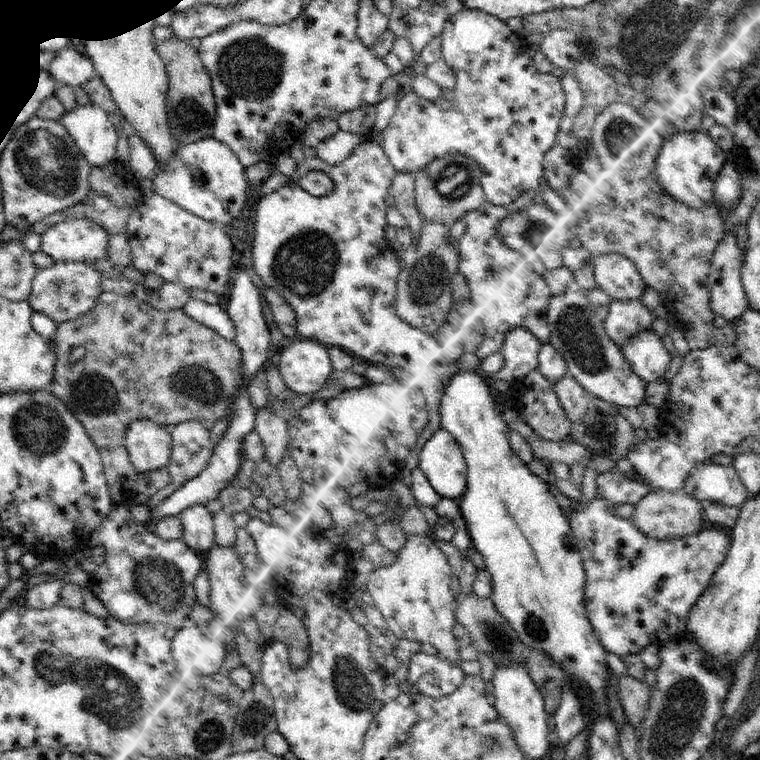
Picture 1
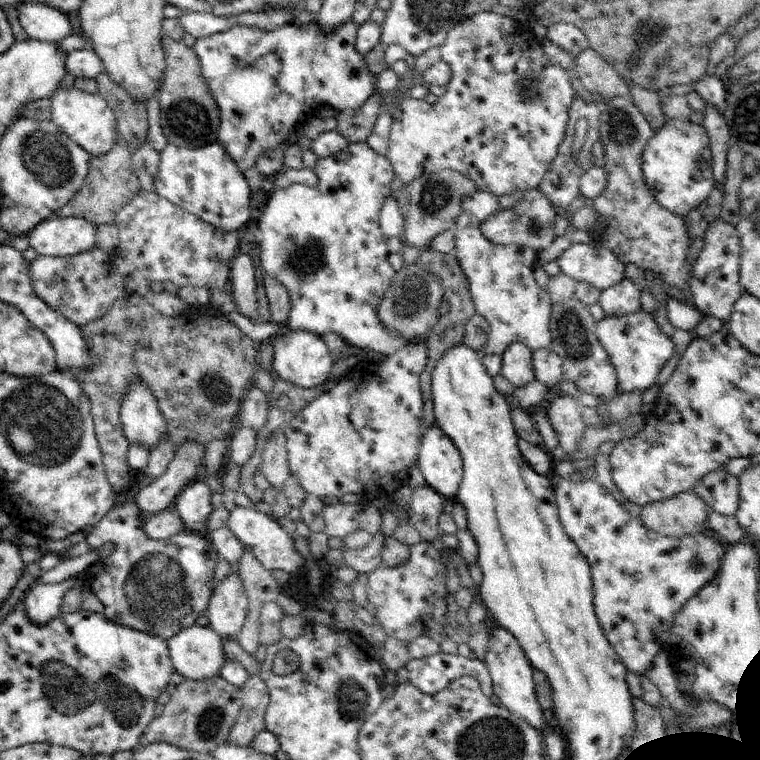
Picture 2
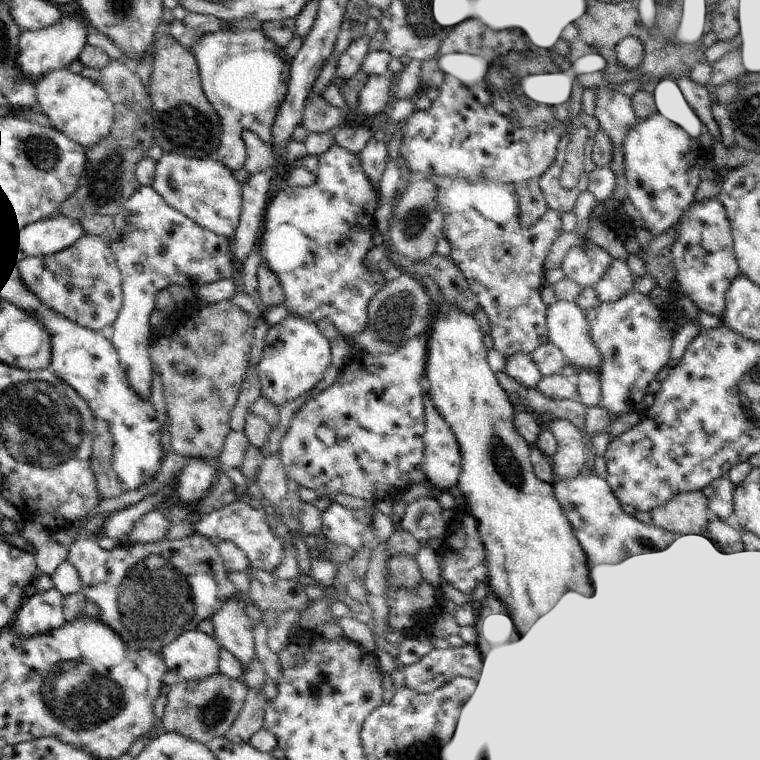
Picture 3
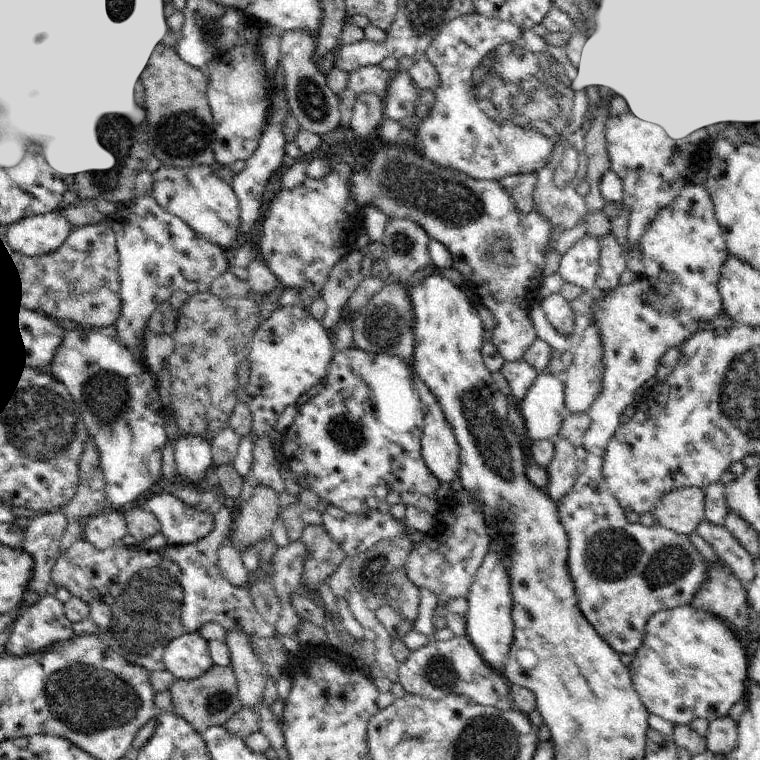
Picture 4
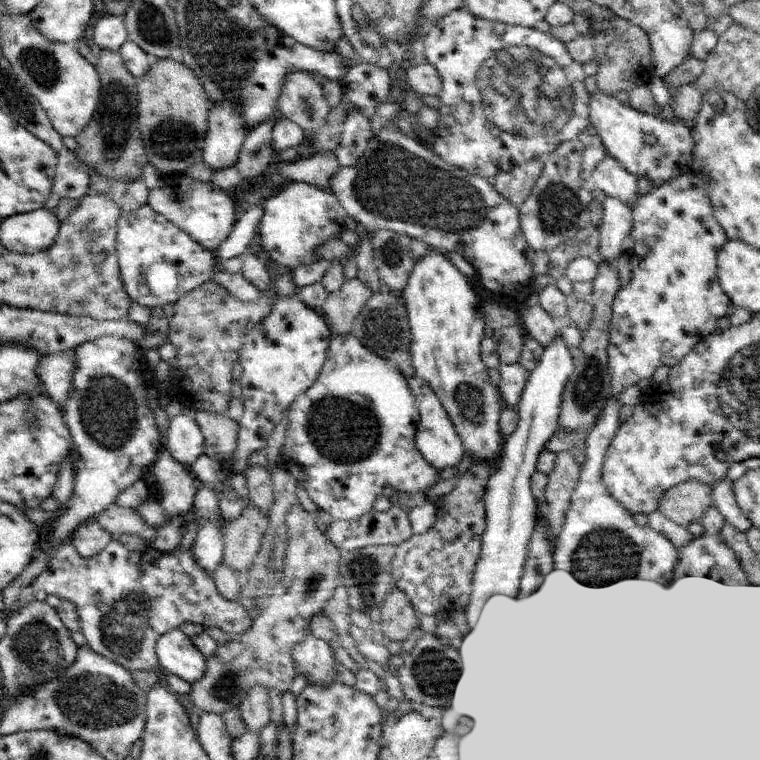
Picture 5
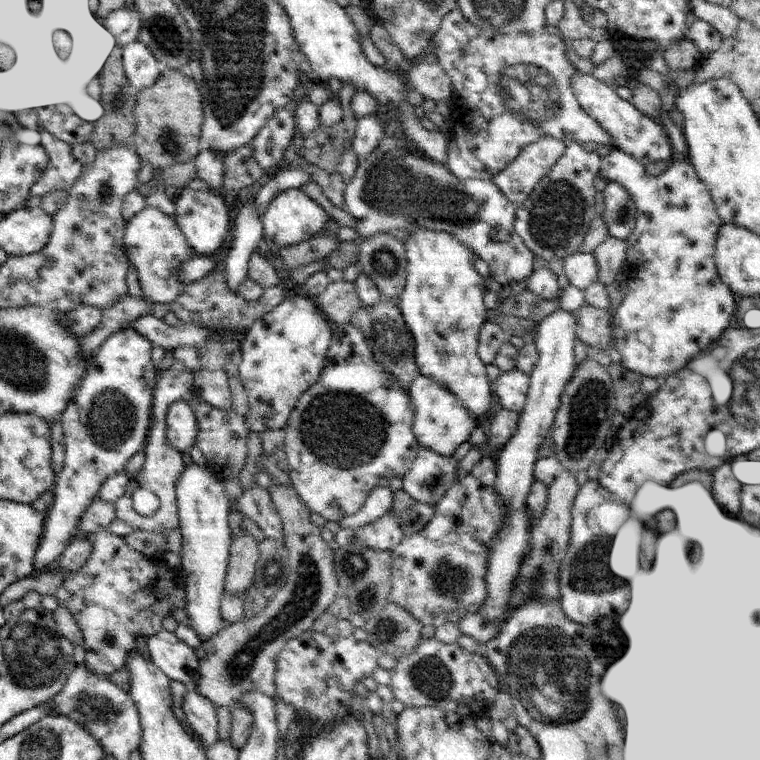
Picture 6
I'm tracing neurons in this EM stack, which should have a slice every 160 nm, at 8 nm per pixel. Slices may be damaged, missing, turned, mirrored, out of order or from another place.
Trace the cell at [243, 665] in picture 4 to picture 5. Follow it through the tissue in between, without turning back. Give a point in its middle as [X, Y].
[255, 710]

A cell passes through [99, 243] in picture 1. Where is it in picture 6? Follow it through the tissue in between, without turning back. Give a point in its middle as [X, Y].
[27, 231]

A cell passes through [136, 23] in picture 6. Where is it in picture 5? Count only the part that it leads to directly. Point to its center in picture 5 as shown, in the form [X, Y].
[110, 33]

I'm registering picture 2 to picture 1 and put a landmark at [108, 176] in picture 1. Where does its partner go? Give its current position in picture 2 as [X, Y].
[110, 174]

